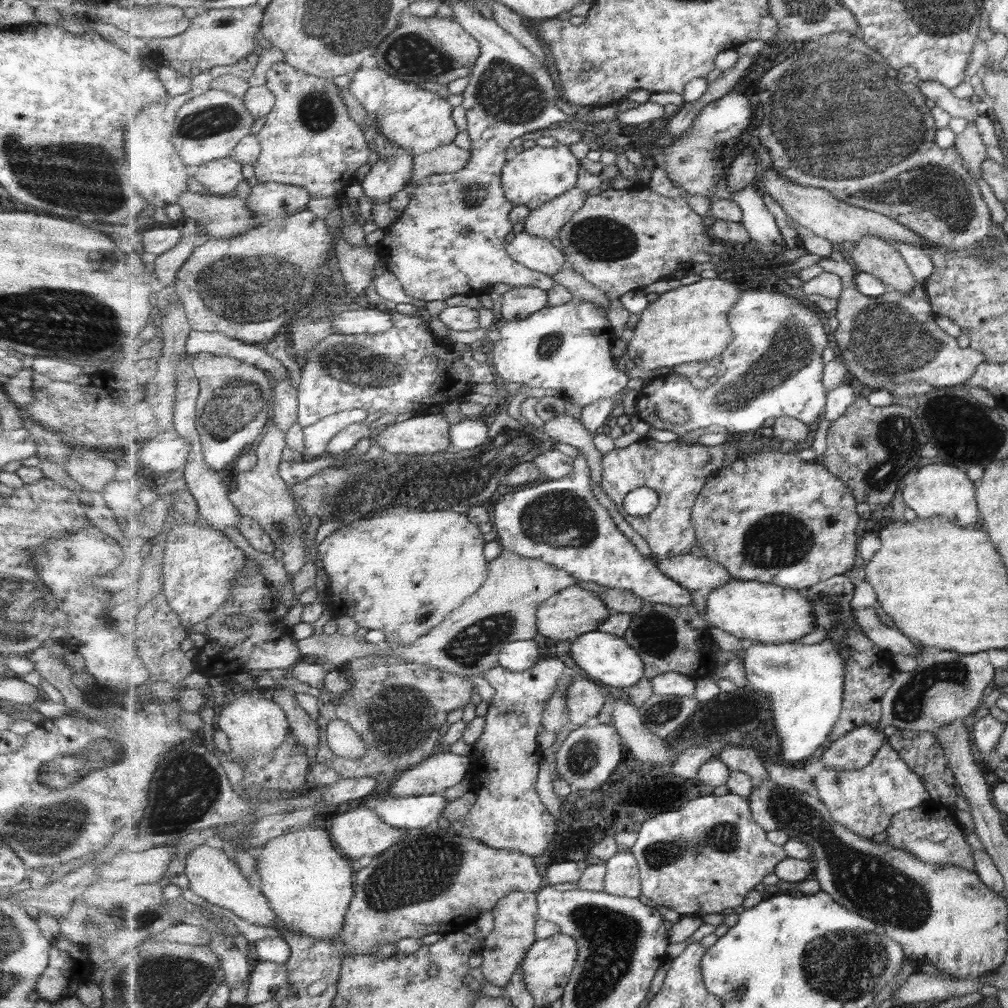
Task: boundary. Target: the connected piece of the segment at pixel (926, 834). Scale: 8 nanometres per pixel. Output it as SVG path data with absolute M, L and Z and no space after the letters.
M930 799L925 804L914 809L909 809L894 816L891 825L887 827L885 841L899 850L909 850L923 862L931 864L951 864L963 866L966 870L976 872L973 846L965 840L965 832L961 822L955 817L951 806L946 806L941 801Z

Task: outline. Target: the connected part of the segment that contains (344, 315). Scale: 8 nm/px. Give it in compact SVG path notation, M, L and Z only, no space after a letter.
M369 306L366 309L341 311L335 315L335 320L330 325L338 334L381 334L395 325L391 315L392 311Z

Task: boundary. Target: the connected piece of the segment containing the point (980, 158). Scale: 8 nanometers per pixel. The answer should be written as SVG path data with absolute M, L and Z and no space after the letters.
M968 123L966 128L956 135L953 147L962 154L970 172L977 178L981 178L983 176L981 168L983 168L983 162L989 158L989 152L974 123Z

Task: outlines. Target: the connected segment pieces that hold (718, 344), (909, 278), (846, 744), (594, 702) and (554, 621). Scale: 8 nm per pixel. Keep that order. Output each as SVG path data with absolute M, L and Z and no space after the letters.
M705 278L667 291L639 314L634 335L628 342L628 356L636 366L665 372L685 362L705 362L719 356L735 340L730 324L733 304L743 291L723 278Z
M877 235L863 237L863 240L854 244L849 254L859 273L875 275L901 293L911 293L919 283L903 255L891 242Z
M859 726L847 736L831 743L819 764L833 770L861 770L874 761L875 755L887 741L887 736L875 726Z
M576 678L567 691L567 707L570 720L575 725L587 724L594 716L599 716L607 702L607 694L595 681Z
M578 585L571 586L539 605L539 633L551 640L572 642L583 634L599 631L599 627L607 621L611 614L611 610L605 606L600 594L579 588Z

